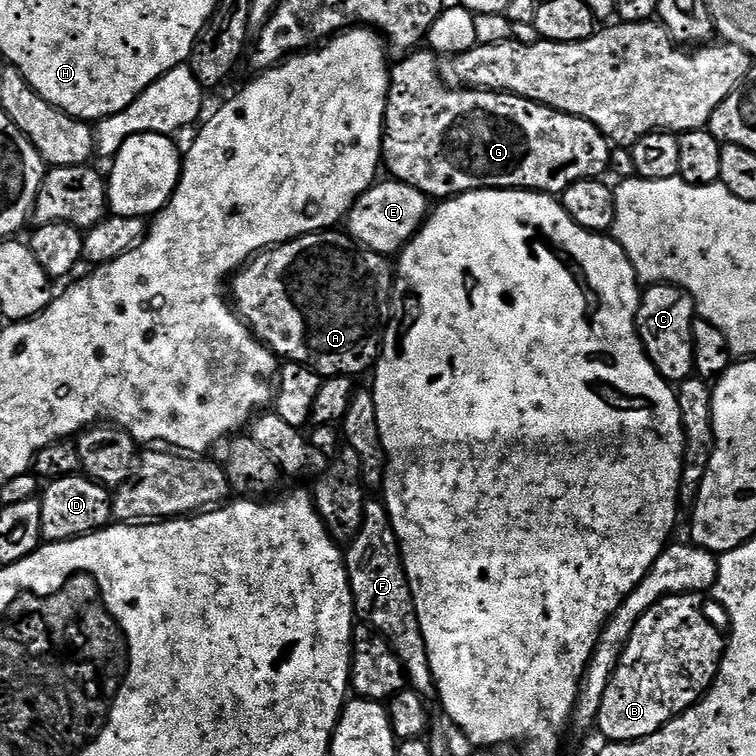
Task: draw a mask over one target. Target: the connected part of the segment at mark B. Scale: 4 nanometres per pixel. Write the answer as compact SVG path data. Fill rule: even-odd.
M699 595L667 596L659 600L634 626L630 642L620 659L606 694L602 694L602 710L598 710L596 728L608 742L627 744L654 734L688 709L693 708L711 688L720 669L720 660L724 657L726 636L708 621L704 613L704 604Z

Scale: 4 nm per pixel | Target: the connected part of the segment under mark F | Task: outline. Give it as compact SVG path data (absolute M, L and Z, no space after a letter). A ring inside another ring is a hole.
M369 499L365 503L360 533L346 548L346 563L352 600L359 619L379 632L392 645L393 652L428 652L408 585L404 560L400 557L400 543L392 529L388 509L379 499Z

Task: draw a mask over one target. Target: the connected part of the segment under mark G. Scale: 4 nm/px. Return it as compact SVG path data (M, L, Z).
M416 50L403 57L401 64L393 63L390 68L388 82L388 105L384 115L384 150L382 164L387 175L393 180L401 180L418 190L422 190L425 196L435 198L443 202L451 197L460 196L464 192L477 192L483 188L515 188L517 190L531 190L545 194L559 194L566 191L574 182L603 177L610 168L612 148L609 140L597 130L589 120L583 120L577 116L571 116L565 112L559 112L553 108L547 108L524 96L515 96L509 92L486 92L483 88L454 88L444 82L442 64L437 53L431 50Z

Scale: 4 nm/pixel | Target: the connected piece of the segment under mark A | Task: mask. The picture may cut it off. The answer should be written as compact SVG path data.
M343 231L311 232L253 256L235 273L230 296L240 319L248 325L252 335L267 344L281 361L304 364L321 378L356 378L359 372L367 368L369 371L379 360L390 324L388 315L392 312L394 268L388 264L391 264L389 257L363 248Z

